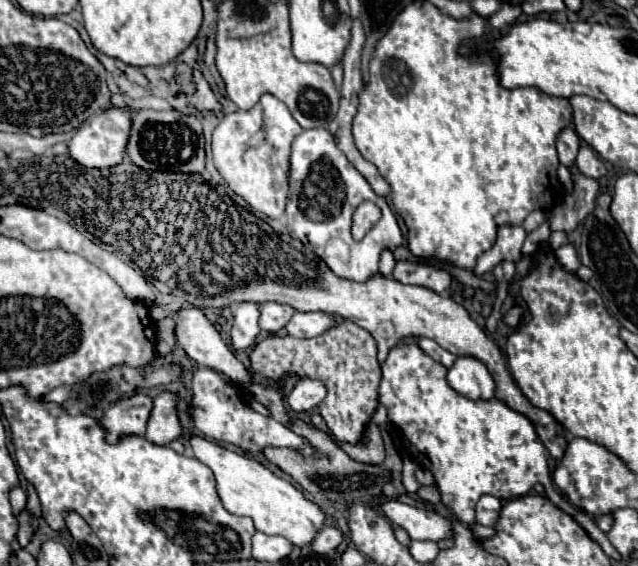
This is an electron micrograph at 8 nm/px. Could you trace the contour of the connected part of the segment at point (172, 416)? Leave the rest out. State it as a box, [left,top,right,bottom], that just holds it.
[145,391,181,445]

